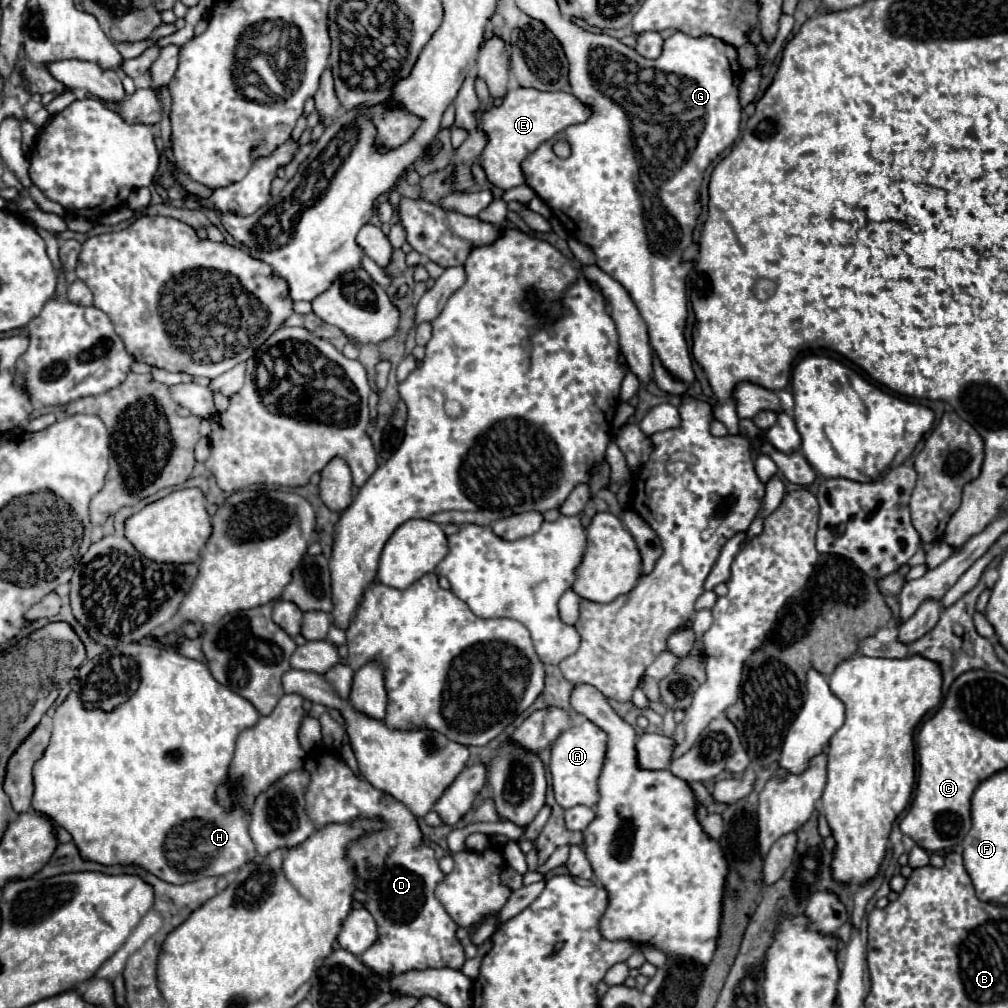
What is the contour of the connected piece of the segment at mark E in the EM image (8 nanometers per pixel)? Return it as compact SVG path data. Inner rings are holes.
M513 89L507 91L503 103L483 115L483 131L489 135L487 149L483 151L481 165L489 177L489 181L501 189L513 189L525 183L525 175L521 171L523 159L533 153L541 143L549 141L559 131L567 129L575 123L585 123L591 117L593 109L581 103L573 93L555 91L543 93L537 89Z

